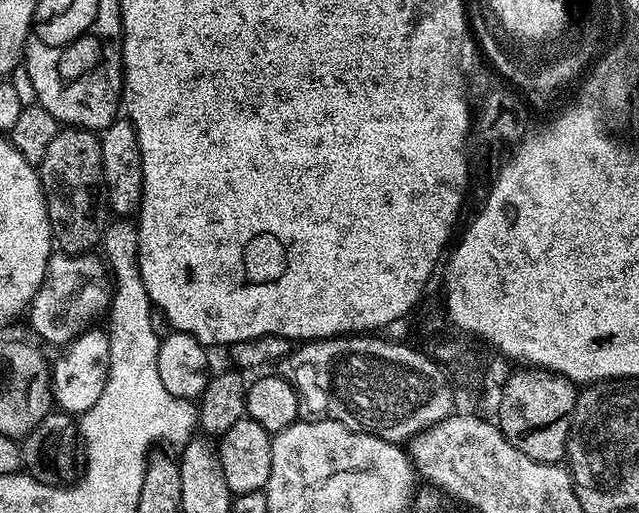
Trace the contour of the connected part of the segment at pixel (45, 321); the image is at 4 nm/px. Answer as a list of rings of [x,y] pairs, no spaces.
[[[54,252],[48,257],[48,274],[44,282],[38,288],[36,295],[32,297],[32,305],[27,311],[26,318],[32,321],[32,330],[40,338],[45,338],[54,345],[63,347],[83,334],[85,330],[93,325],[96,317],[103,315],[112,304],[112,292],[114,279],[103,259],[95,253],[65,254]]]

